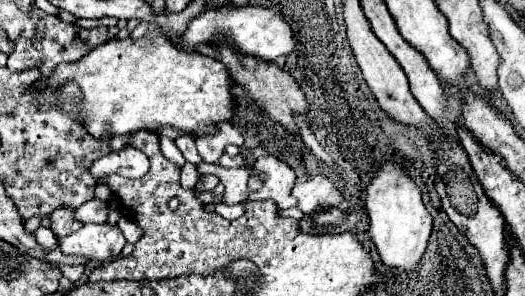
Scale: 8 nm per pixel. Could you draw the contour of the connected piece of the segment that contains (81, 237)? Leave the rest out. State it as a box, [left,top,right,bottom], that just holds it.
[60,224,126,262]

